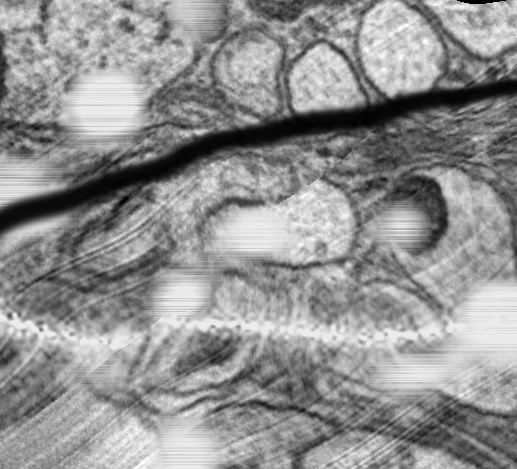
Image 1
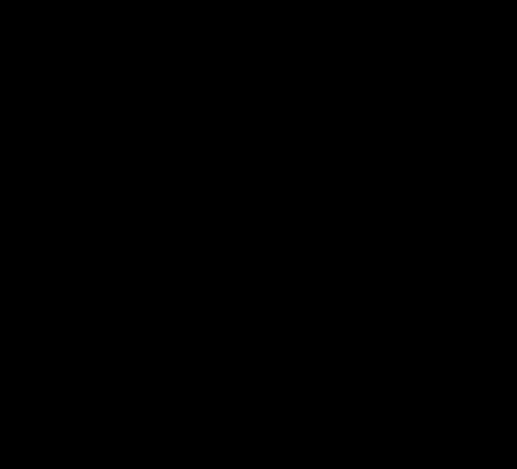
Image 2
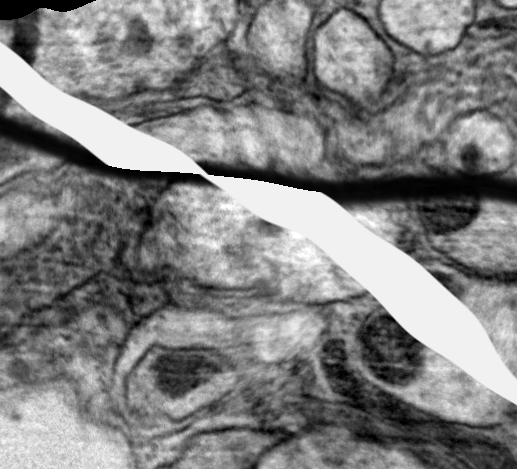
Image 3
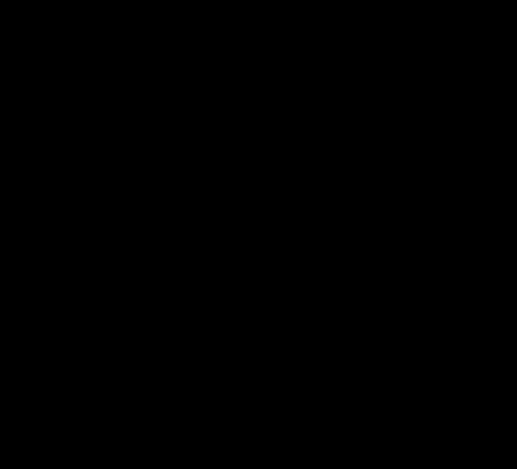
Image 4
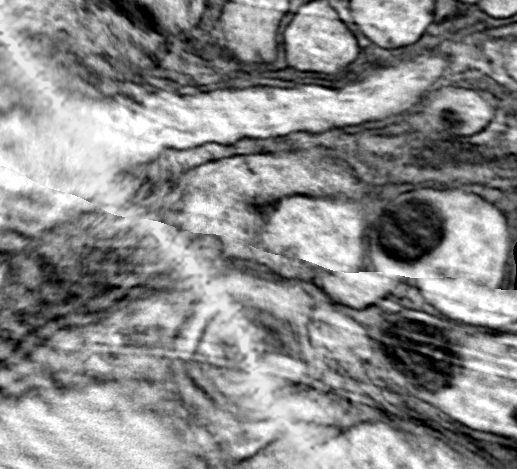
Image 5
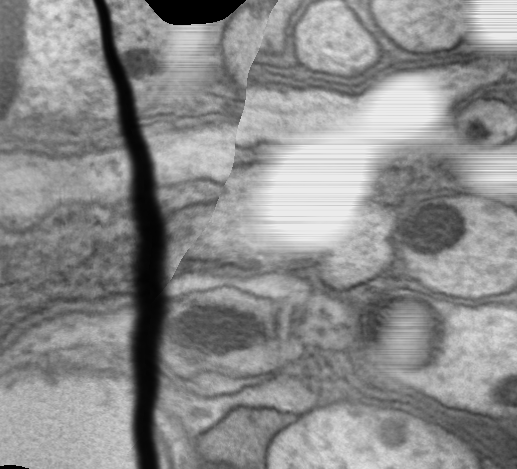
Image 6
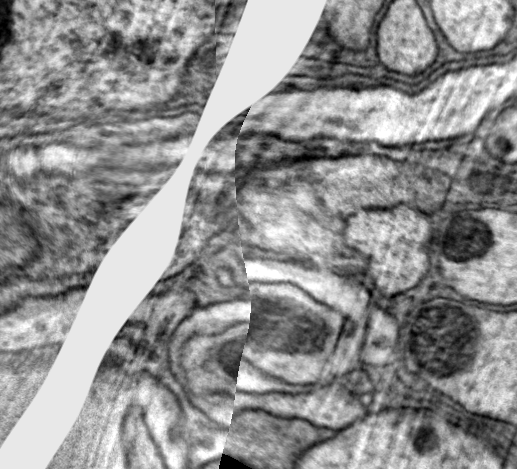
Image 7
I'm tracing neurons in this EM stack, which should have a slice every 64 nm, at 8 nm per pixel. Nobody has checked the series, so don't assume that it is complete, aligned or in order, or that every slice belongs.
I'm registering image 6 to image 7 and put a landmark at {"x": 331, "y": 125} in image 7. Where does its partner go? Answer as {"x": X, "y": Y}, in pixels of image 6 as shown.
{"x": 269, "y": 128}

